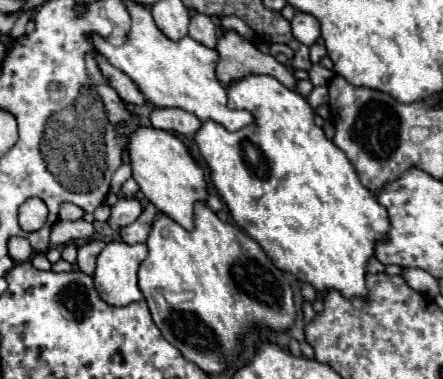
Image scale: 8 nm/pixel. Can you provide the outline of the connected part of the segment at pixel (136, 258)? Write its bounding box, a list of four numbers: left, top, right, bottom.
[94,241,148,305]

